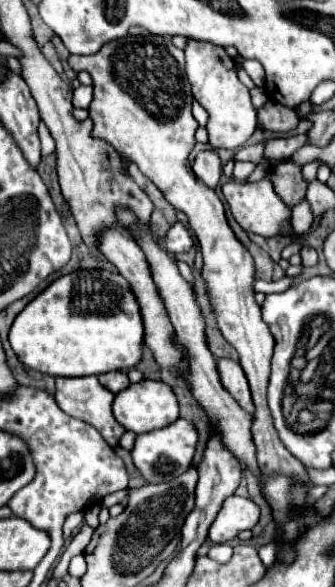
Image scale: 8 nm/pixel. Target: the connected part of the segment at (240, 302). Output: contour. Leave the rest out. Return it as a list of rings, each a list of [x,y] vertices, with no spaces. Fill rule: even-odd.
[[[160,35],[122,37],[118,41],[106,43],[94,55],[70,55],[68,65],[76,73],[86,71],[92,77],[94,99],[88,111],[90,119],[94,121],[94,137],[102,137],[128,163],[136,163],[140,171],[164,193],[170,205],[188,215],[190,227],[194,229],[202,249],[202,275],[210,289],[218,327],[228,343],[238,351],[240,365],[252,389],[256,405],[252,435],[258,449],[260,469],[266,475],[286,473],[294,475],[300,481],[308,481],[304,465],[282,445],[266,403],[274,339],[268,325],[262,321],[258,303],[254,301],[252,255],[230,229],[224,215],[224,205],[218,195],[214,195],[212,189],[206,189],[206,185],[196,179],[188,163],[188,155],[196,145],[194,133],[198,129],[198,123],[192,117],[192,91],[184,71],[184,51],[174,47],[170,39]]]

